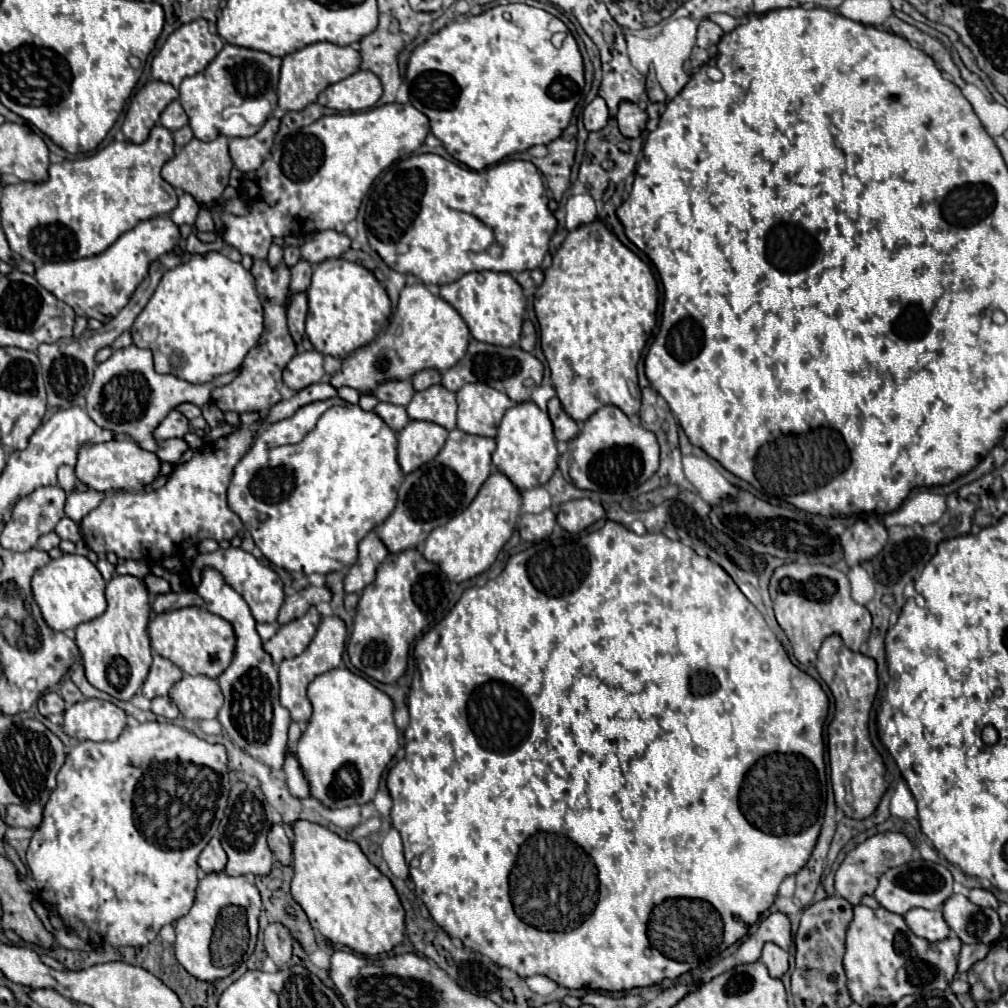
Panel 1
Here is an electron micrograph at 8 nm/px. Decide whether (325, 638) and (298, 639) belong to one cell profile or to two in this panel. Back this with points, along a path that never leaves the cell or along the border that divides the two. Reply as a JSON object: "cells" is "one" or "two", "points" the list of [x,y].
{"cells":"two","points":[[278,666],[284,660],[295,658],[306,650],[312,638],[316,635],[323,617]]}

